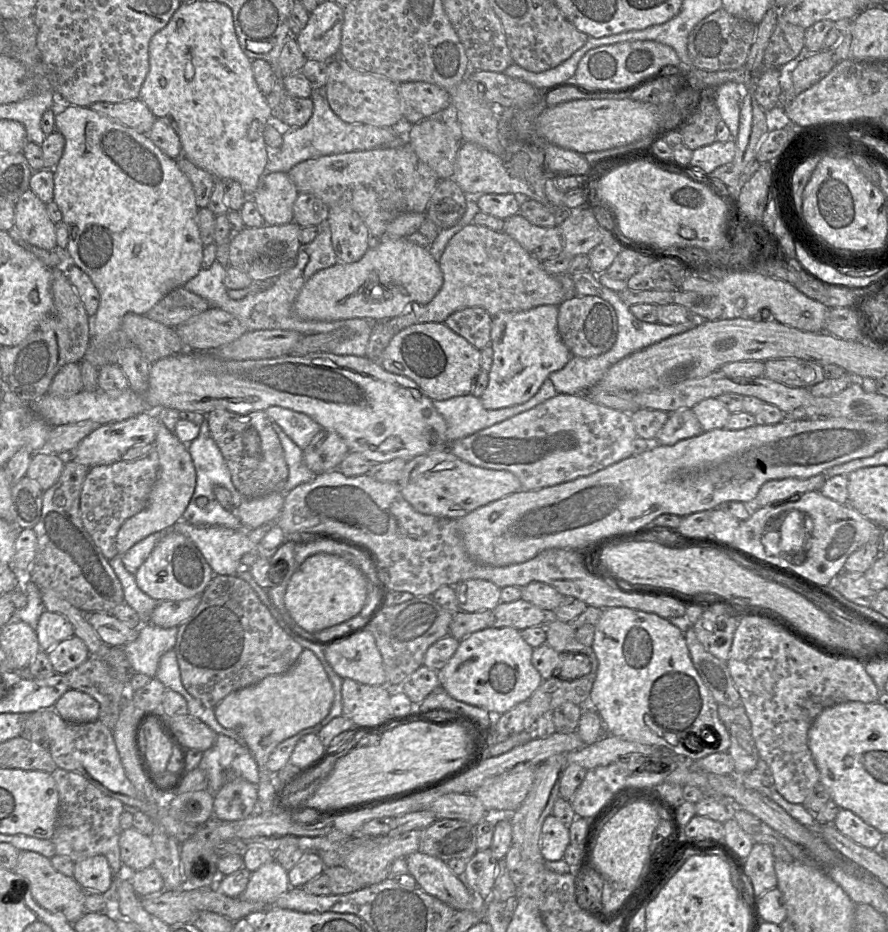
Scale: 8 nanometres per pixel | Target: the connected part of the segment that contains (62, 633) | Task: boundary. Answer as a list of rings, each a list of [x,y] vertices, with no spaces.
[[[45,610],[39,618],[35,633],[42,651],[74,636],[74,629],[63,615]]]

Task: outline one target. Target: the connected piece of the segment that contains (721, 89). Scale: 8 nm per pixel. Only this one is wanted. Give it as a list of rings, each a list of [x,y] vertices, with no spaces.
[[[727,82],[716,88],[711,87],[711,90],[715,93],[715,103],[721,119],[728,126],[734,140],[739,131],[743,85],[735,82]]]

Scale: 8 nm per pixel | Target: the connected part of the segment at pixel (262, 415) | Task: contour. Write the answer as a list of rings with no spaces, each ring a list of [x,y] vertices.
[[[214,409],[206,415],[206,421],[211,437],[230,470],[233,485],[245,498],[284,493],[288,467],[279,438],[265,411],[239,414],[226,409]]]

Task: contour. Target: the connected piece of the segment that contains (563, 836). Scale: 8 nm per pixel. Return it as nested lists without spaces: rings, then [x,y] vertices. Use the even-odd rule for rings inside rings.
[[[549,815],[542,825],[541,853],[545,860],[557,861],[563,859],[570,844],[568,826],[553,815]]]

